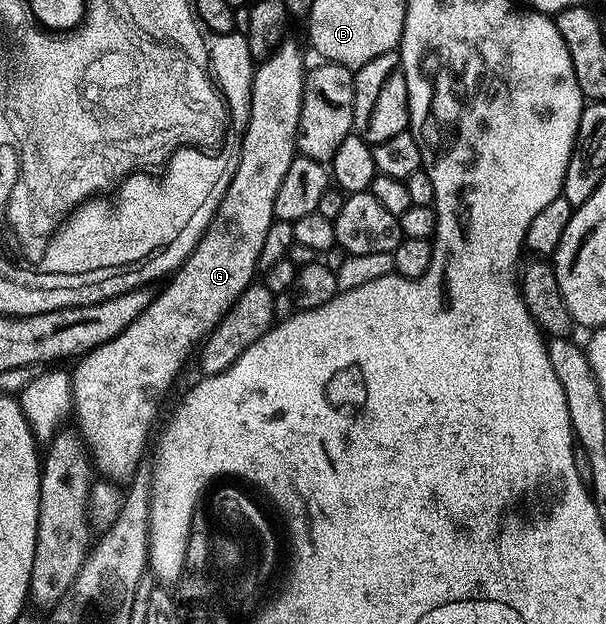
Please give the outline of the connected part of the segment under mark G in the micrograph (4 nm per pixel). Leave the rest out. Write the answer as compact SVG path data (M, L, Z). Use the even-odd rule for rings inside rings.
M282 39L276 48L264 57L254 67L253 70L253 89L251 90L251 102L249 103L249 121L245 125L244 132L240 133L239 140L241 140L241 153L236 153L235 163L231 168L231 175L228 177L227 183L224 185L221 192L221 201L217 204L215 214L211 218L211 222L207 226L205 233L199 238L199 242L195 246L195 250L187 257L181 264L181 267L168 277L165 289L161 293L154 295L150 304L141 314L126 329L122 330L113 340L107 341L103 345L99 345L92 351L84 353L76 361L77 369L72 369L72 407L77 412L76 423L79 425L79 431L87 441L87 446L91 451L91 458L95 463L95 468L98 473L106 480L114 482L128 482L133 479L133 475L137 469L142 467L143 460L141 455L145 452L145 443L149 440L149 427L153 424L153 419L157 416L157 403L161 400L161 395L168 390L176 376L177 371L185 362L189 351L192 350L193 344L198 345L202 338L213 331L213 327L225 315L227 310L239 298L239 294L243 294L243 290L248 288L250 284L254 283L255 274L258 275L259 269L257 263L259 262L259 250L263 250L263 242L267 239L267 230L271 230L274 222L273 211L275 210L275 194L279 194L279 182L283 182L283 174L287 174L287 170L291 167L291 162L298 155L297 151L297 127L299 126L299 114L301 113L301 99L303 98L303 86L305 85L305 73L307 71L307 63L305 64L305 56L301 53L301 48L293 40Z

